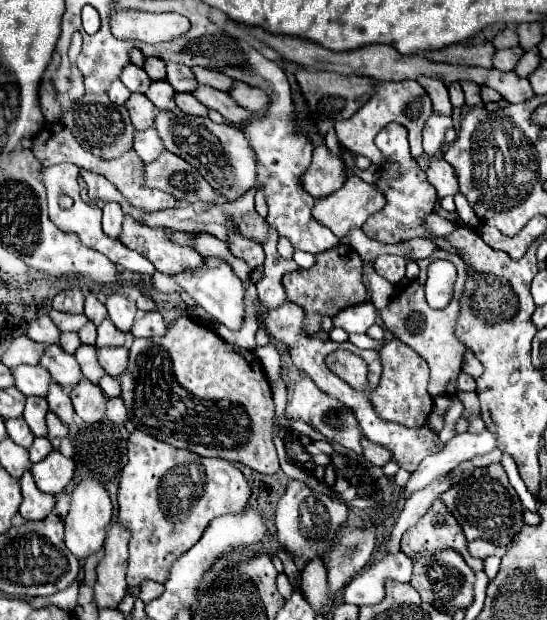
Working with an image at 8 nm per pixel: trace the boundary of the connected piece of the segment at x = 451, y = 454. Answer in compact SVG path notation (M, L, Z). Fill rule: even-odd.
M484 430L480 434L470 434L470 432L464 432L464 434L456 434L446 446L444 450L440 452L434 452L430 456L426 456L418 470L412 474L410 482L406 484L404 488L404 498L408 498L412 492L424 488L426 484L430 484L434 478L454 470L456 466L460 466L460 462L466 462L466 460L472 460L474 456L480 456L480 454L488 454L492 450L498 448L498 442L496 442L496 432L492 430Z

